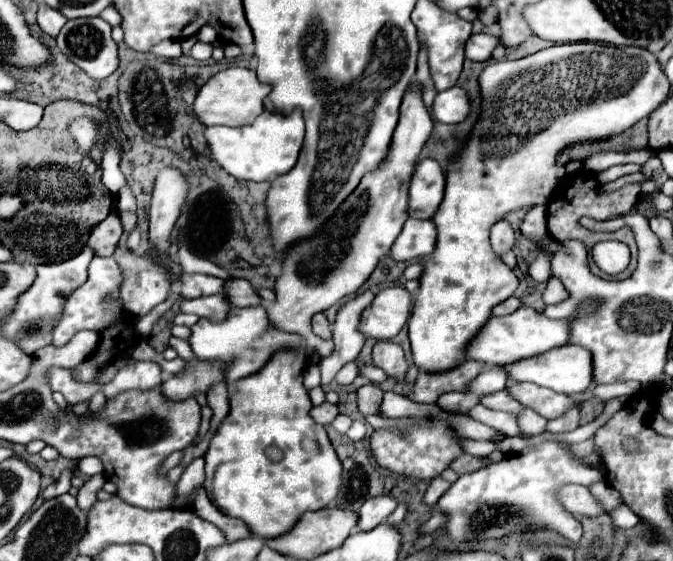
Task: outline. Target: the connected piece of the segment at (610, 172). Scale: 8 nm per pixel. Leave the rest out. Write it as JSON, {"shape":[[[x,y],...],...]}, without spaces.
{"shape":[[[633,163],[621,164],[612,166],[600,173],[598,173],[598,179],[601,183],[606,184],[618,179],[621,176],[641,172],[642,168]]]}

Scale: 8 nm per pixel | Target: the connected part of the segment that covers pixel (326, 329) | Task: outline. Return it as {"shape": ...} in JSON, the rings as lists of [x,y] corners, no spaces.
{"shape":[[[318,313],[314,319],[312,319],[312,329],[318,337],[322,339],[330,339],[332,337],[332,331],[330,331],[330,323],[328,319],[324,317],[324,313]]]}

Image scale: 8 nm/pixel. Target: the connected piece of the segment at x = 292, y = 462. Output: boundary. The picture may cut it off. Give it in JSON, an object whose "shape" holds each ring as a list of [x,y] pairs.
{"shape":[[[278,349],[258,373],[238,381],[230,395],[230,411],[210,439],[210,447],[204,455],[203,487],[212,503],[222,513],[242,519],[252,533],[260,537],[286,533],[302,513],[326,507],[332,497],[336,497],[336,489],[340,489],[342,465],[328,441],[326,429],[316,425],[310,417],[312,401],[302,383],[304,367],[304,349]]]}

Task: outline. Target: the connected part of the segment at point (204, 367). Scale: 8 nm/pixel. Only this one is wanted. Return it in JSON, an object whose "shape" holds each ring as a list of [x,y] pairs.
{"shape":[[[194,359],[186,363],[184,371],[166,379],[162,383],[162,391],[168,399],[186,399],[186,397],[192,397],[196,391],[206,393],[206,389],[216,381],[224,381],[222,365]]]}

